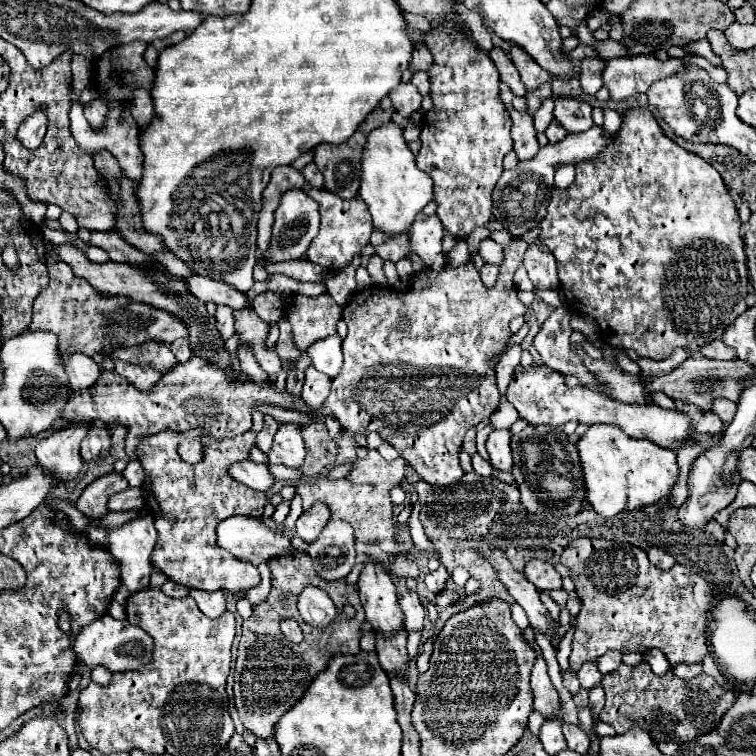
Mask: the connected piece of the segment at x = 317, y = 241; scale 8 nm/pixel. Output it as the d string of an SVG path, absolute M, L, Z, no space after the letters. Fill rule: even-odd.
M311 187L309 195L319 203L319 213L321 213L321 229L309 247L309 261L321 265L327 271L339 271L347 267L353 261L353 257L369 243L369 237L373 233L373 223L367 205L361 201L361 197L341 199L335 193L329 193L327 189Z

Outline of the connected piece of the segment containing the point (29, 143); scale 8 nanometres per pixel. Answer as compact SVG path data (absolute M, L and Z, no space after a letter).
M42 108L35 112L35 115L27 117L25 123L21 123L19 133L17 133L17 135L19 135L19 141L21 141L25 147L39 147L45 136L47 125L47 117Z

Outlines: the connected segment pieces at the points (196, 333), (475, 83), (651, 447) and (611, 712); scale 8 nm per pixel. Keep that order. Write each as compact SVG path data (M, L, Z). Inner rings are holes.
M55 245L49 249L49 253L55 253L65 263L69 263L73 273L77 277L87 279L99 293L127 295L127 297L133 297L135 301L143 301L147 305L173 313L175 317L179 317L185 323L185 327L189 331L189 345L193 349L193 355L205 357L205 361L213 361L213 365L221 365L221 369L233 369L233 373L237 373L233 367L233 361L231 361L231 353L225 349L225 341L221 341L221 333L217 329L217 319L207 313L207 307L203 301L199 301L195 295L191 295L191 291L187 289L187 285L181 277L169 273L157 261L153 261L153 265L117 265L113 261L99 265L99 263L89 261L79 249L75 249L71 245Z
M443 25L441 29L437 29L437 27L433 27L433 33L431 35L427 35L425 37L425 43L427 43L427 47L429 47L429 51L431 51L431 55L433 55L433 65L431 65L431 69L427 71L429 73L429 77L431 77L431 97L433 97L433 109L429 111L429 113L425 113L425 125L423 125L423 131L421 131L421 151L419 151L419 155L417 155L417 165L419 165L419 169L423 169L425 173L429 173L431 177L433 177L433 183L435 183L435 201L437 201L437 217L441 219L441 223L445 225L445 229L453 235L453 237L467 237L475 227L487 227L489 225L489 221L491 221L491 209L493 209L493 201L491 201L491 193L493 193L493 189L495 189L495 183L499 181L499 177L501 177L501 173L503 173L503 157L513 149L513 139L511 139L511 117L509 117L509 113L507 113L507 109L505 109L505 105L503 105L503 101L501 101L501 97L499 97L499 83L501 83L501 79L499 79L499 73L497 73L497 67L493 65L493 61L489 59L489 55L485 53L485 51L481 51L479 47L475 47L473 45L473 41L471 39L467 39L457 27L453 27L453 25Z
M593 425L579 439L577 451L581 457L587 495L601 517L615 517L621 511L653 505L671 493L679 479L677 457L671 449L663 449L645 439L633 439L625 435L617 425Z
M647 661L639 665L621 663L621 667L603 677L605 689L605 707L599 713L599 719L613 725L613 729L623 733L623 719L631 719L631 727L645 729L655 743L675 741L685 743L695 737L713 731L721 717L733 707L735 693L719 687L713 677L699 675L691 681L677 679L675 675L655 675Z

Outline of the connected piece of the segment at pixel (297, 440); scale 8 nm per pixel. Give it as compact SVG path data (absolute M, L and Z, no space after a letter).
M295 423L281 425L273 447L267 453L269 463L287 465L287 467L301 467L305 459L305 445L303 445L303 429Z

